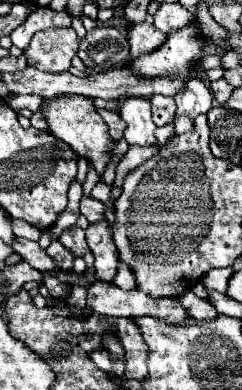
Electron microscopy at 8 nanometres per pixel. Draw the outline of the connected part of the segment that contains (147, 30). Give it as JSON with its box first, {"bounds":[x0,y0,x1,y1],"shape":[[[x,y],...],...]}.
{"bounds":[128,22,166,58],"shape":[[[140,22],[134,24],[134,28],[128,30],[128,42],[130,42],[130,54],[132,58],[140,58],[142,54],[150,54],[150,50],[156,50],[166,40],[166,34],[154,28],[154,24]]]}

